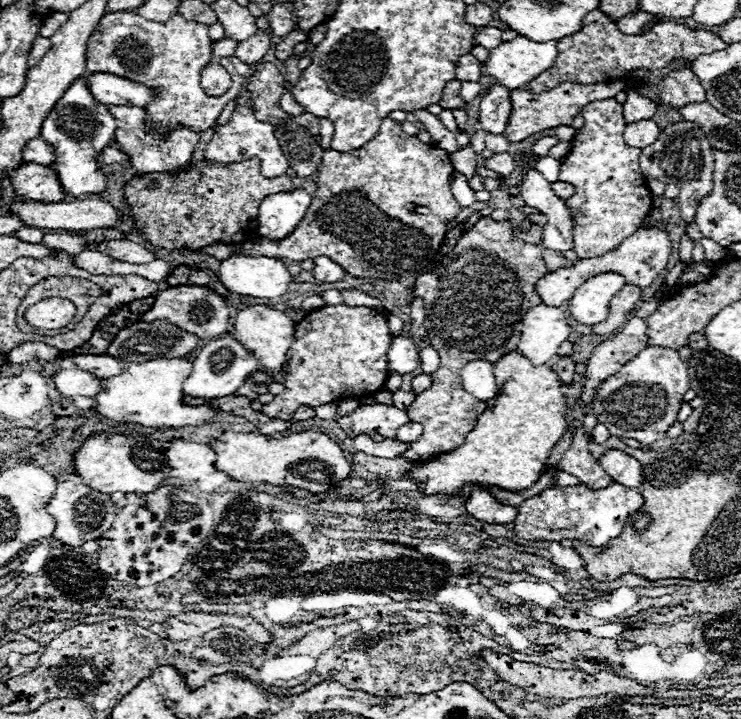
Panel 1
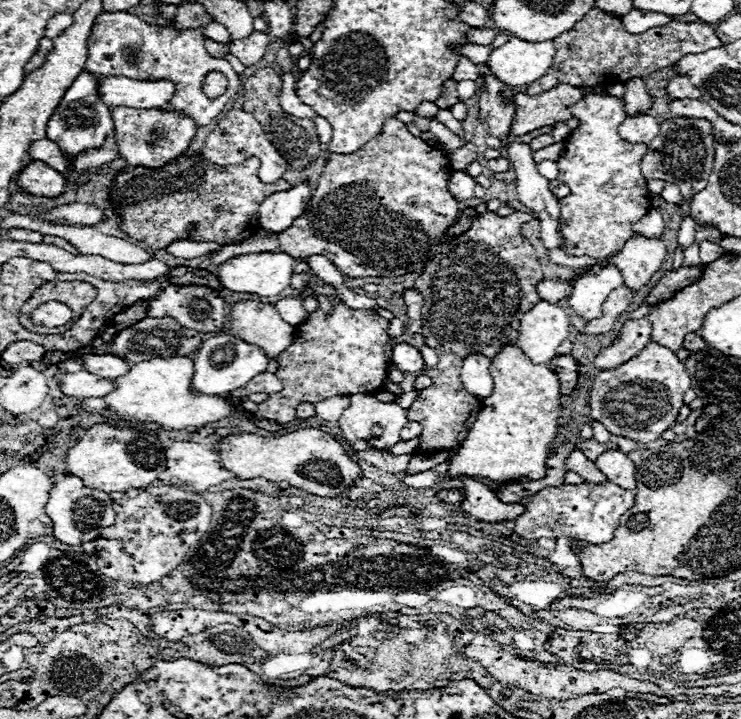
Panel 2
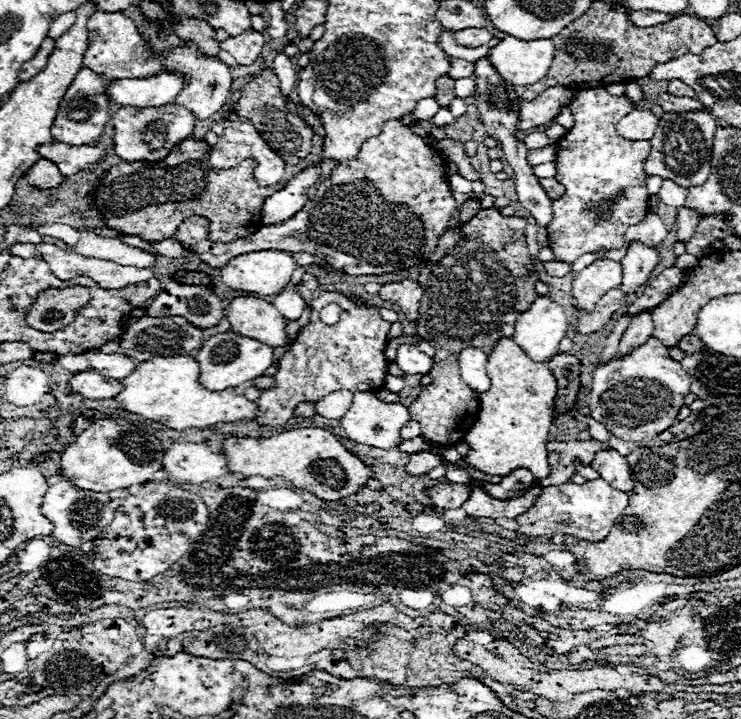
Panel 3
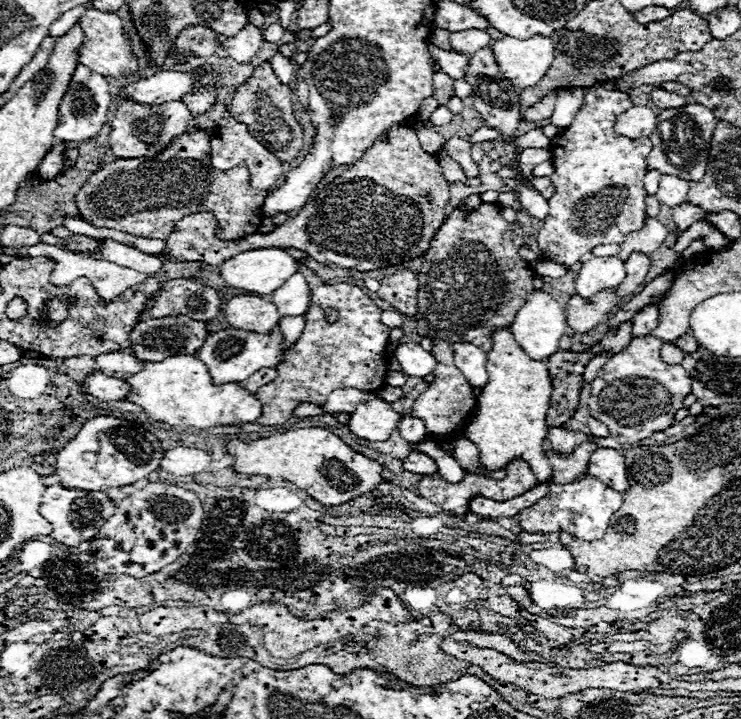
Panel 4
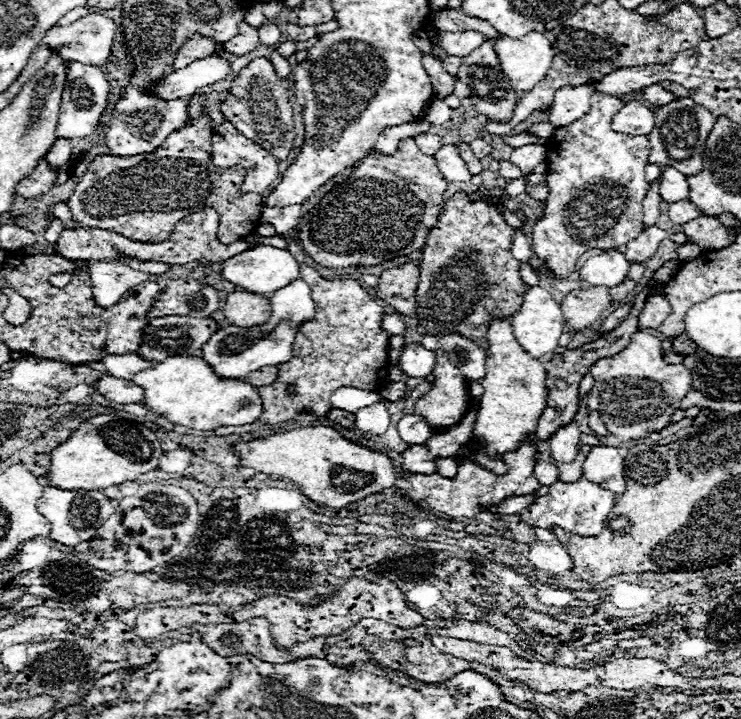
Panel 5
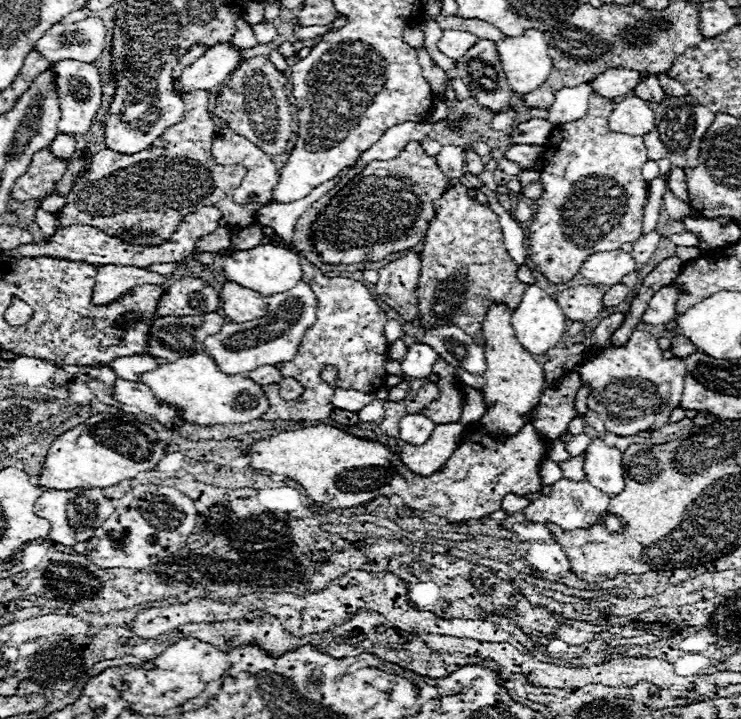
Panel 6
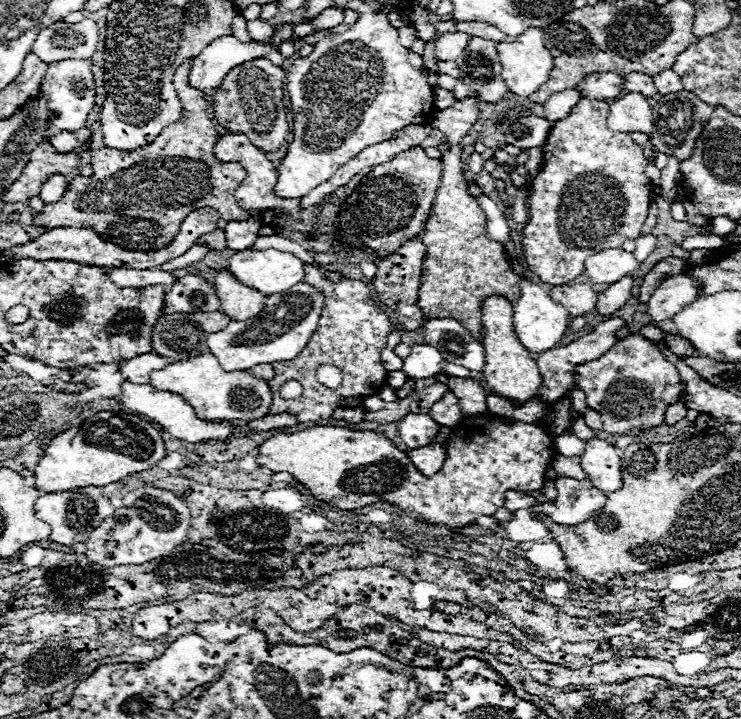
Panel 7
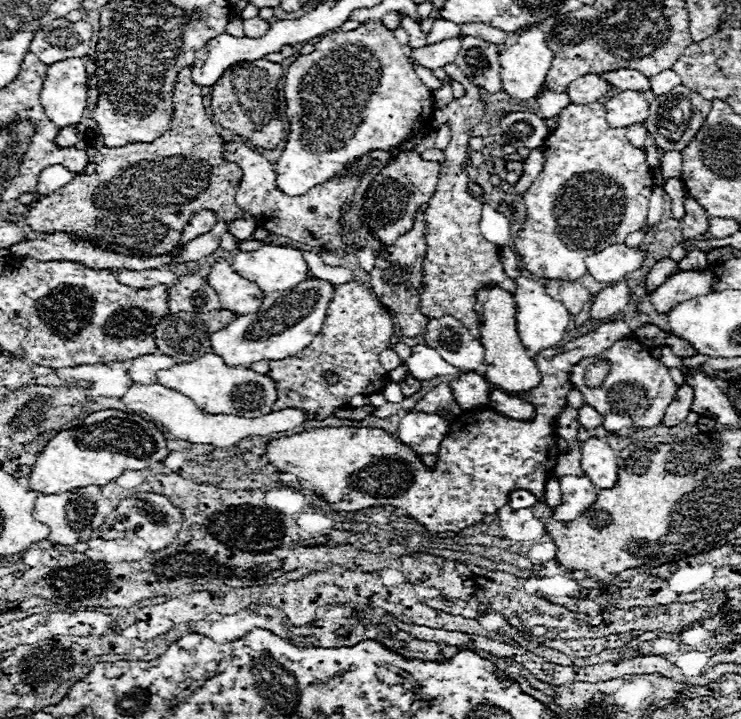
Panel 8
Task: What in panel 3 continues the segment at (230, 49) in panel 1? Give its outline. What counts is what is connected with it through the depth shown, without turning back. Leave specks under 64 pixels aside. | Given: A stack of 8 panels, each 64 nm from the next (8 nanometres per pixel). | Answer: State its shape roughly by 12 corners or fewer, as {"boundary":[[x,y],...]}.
{"boundary":[[180,18],[176,36],[194,40],[206,56],[218,56],[220,46],[206,20]]}

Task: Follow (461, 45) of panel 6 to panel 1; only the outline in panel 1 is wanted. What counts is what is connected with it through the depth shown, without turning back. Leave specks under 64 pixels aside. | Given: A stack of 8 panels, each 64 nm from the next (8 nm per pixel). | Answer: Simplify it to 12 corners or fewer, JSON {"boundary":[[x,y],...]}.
{"boundary":[[484,26],[476,42],[488,50],[502,44],[502,30]]}

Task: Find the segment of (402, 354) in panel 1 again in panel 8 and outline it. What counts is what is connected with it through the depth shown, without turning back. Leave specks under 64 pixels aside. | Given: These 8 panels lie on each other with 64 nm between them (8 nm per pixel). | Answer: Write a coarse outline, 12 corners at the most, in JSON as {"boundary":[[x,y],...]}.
{"boundary":[[412,348],[404,364],[416,380],[460,372],[434,348]]}

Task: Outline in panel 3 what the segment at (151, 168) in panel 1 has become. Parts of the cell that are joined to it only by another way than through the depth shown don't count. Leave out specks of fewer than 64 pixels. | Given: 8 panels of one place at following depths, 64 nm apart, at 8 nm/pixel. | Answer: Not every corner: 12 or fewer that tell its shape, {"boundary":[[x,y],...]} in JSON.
{"boundary":[[122,106],[112,114],[115,153],[160,162],[192,136],[178,106]]}

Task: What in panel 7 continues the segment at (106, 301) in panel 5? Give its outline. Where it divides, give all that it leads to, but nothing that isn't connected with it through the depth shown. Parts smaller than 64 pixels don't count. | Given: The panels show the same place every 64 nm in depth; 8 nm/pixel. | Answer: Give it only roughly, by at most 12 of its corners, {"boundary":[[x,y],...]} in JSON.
{"boundary":[[106,268],[118,288],[172,286],[174,274],[134,268]]}

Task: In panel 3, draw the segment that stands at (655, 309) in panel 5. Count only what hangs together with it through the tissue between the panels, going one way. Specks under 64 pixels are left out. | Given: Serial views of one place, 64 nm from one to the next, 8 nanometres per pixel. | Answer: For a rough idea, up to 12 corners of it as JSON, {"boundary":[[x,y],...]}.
{"boundary":[[650,312],[638,314],[626,328],[618,354],[632,352],[652,336]]}

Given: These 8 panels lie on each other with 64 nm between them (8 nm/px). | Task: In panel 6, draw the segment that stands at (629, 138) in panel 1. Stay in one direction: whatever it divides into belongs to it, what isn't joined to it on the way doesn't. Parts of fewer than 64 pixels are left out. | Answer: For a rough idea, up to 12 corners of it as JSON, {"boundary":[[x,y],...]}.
{"boundary":[[638,96],[618,102],[608,124],[642,136],[656,128],[654,112]]}

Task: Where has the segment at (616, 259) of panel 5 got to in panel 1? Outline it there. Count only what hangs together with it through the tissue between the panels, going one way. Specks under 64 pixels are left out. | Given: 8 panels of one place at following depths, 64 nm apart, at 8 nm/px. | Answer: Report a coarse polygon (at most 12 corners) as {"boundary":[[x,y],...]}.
{"boundary":[[604,272],[588,278],[568,302],[572,318],[594,326],[626,284]]}

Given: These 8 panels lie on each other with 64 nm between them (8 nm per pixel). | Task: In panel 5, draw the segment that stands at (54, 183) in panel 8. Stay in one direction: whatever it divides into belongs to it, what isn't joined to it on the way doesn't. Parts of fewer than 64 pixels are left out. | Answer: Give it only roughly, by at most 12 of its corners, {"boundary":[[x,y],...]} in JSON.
{"boundary":[[59,202],[51,208],[65,228],[79,228],[72,219],[66,203]]}

